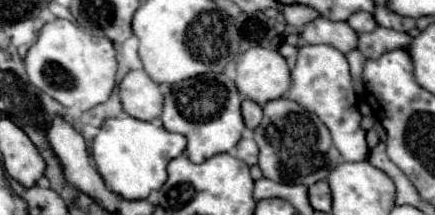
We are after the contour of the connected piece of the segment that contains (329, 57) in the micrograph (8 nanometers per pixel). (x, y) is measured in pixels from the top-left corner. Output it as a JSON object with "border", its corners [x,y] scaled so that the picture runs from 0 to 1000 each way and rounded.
{"border":[[[701,209],[687,219],[683,302],[669,330],[669,405],[655,433],[669,470],[683,470],[710,526],[724,526],[761,609],[766,674],[779,693],[793,749],[839,749],[848,684],[839,656],[839,609],[825,591],[830,526],[821,507],[821,451],[807,395],[802,293],[793,256],[761,209]]]}

